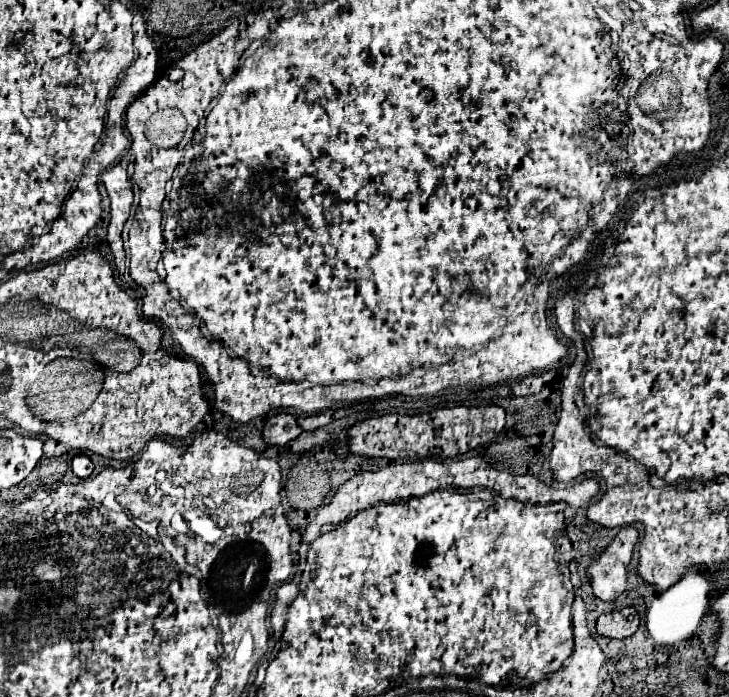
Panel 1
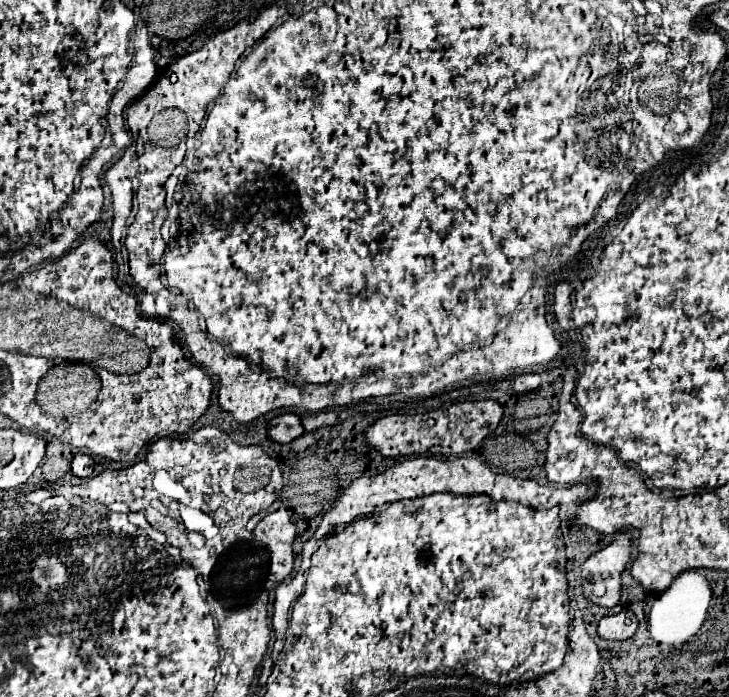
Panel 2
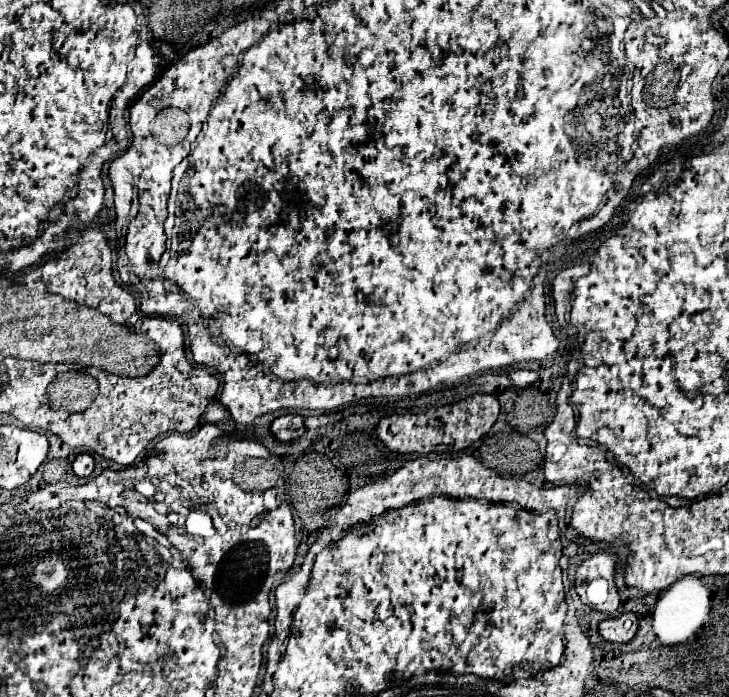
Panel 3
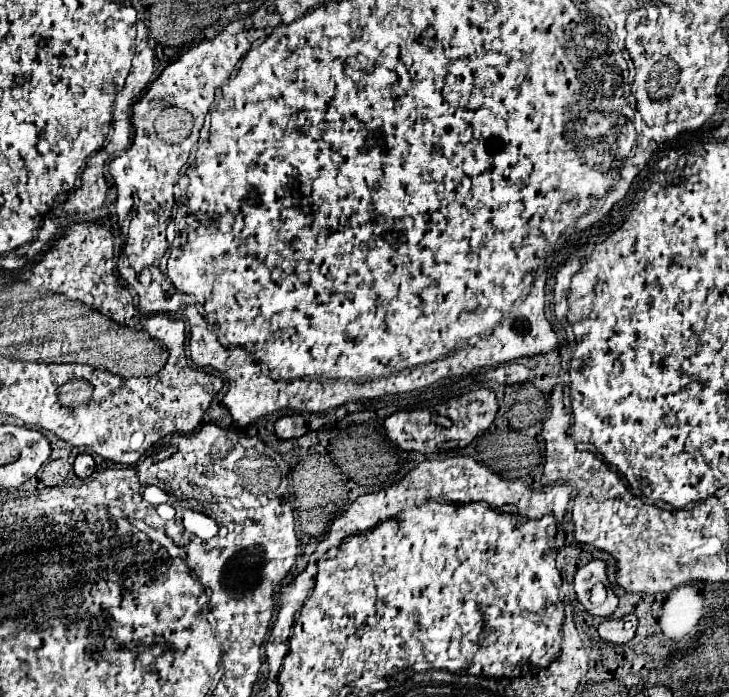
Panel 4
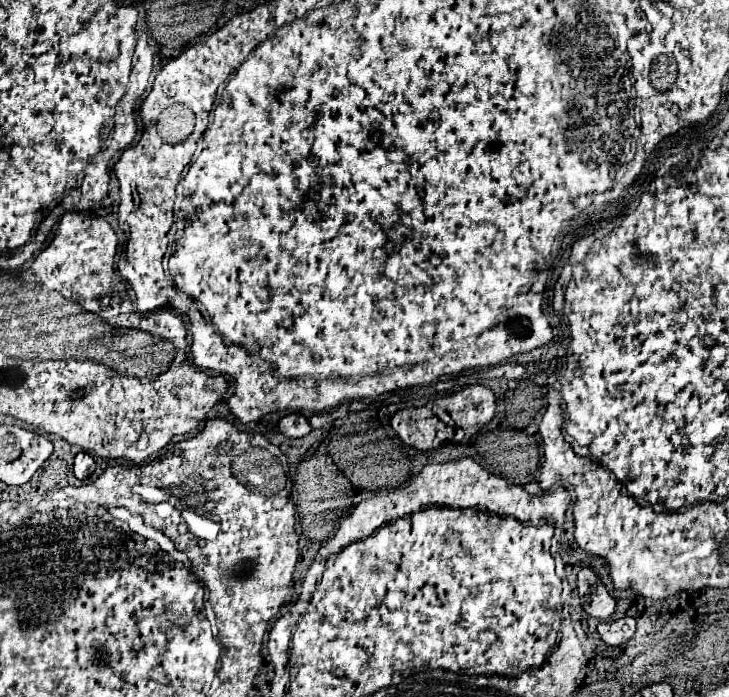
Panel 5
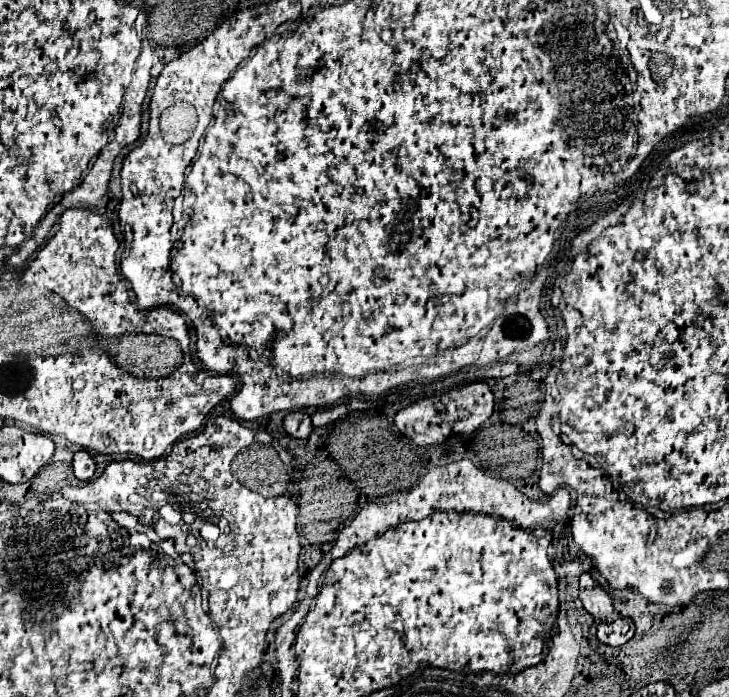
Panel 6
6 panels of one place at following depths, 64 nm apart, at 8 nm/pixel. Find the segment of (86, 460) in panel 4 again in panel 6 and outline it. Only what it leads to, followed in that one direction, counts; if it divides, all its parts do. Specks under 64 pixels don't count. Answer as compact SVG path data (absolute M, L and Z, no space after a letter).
M80 450L74 454L74 462L72 462L72 468L74 468L74 474L78 480L90 480L94 476L94 460L92 456L86 452L86 450Z

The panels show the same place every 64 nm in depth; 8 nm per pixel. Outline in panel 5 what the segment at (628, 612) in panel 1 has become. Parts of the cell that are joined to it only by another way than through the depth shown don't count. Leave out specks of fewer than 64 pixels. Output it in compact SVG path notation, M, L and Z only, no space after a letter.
M620 618L620 620L614 620L614 622L600 622L598 624L600 638L610 646L626 644L634 636L634 630L636 630L634 618Z

